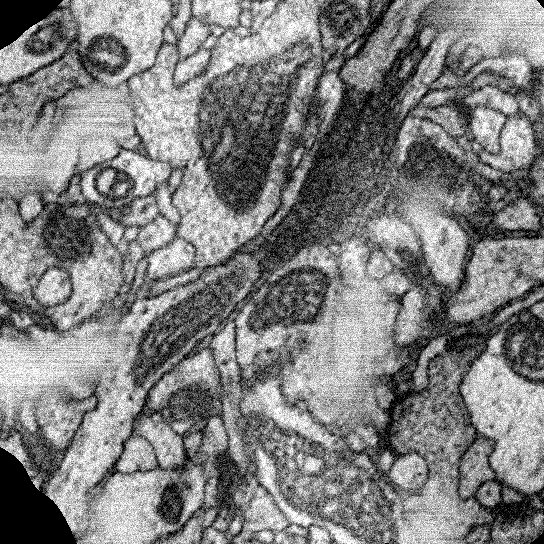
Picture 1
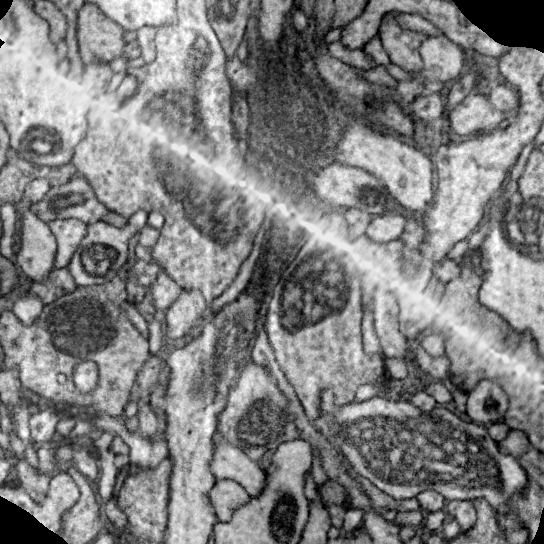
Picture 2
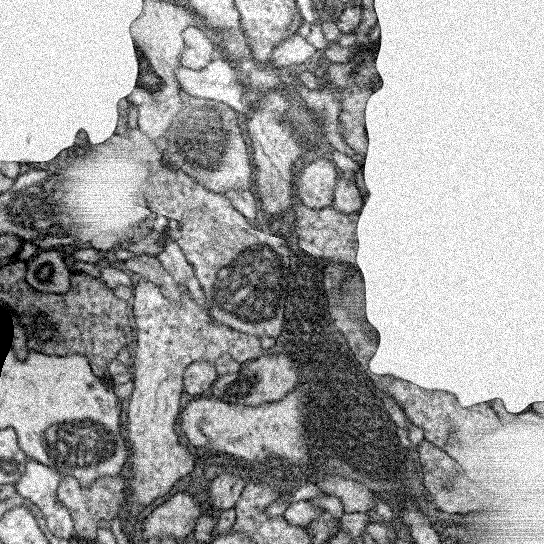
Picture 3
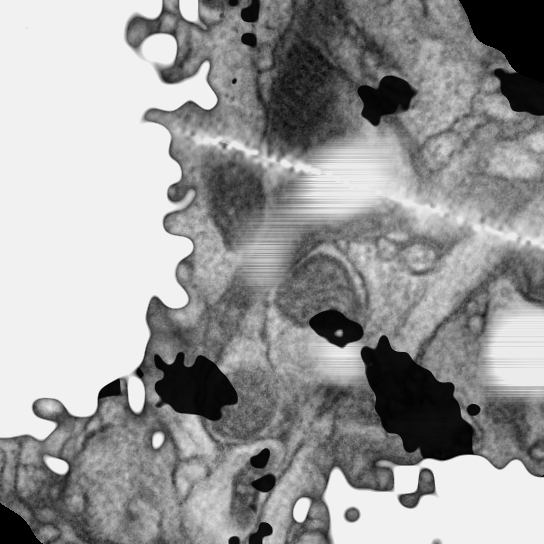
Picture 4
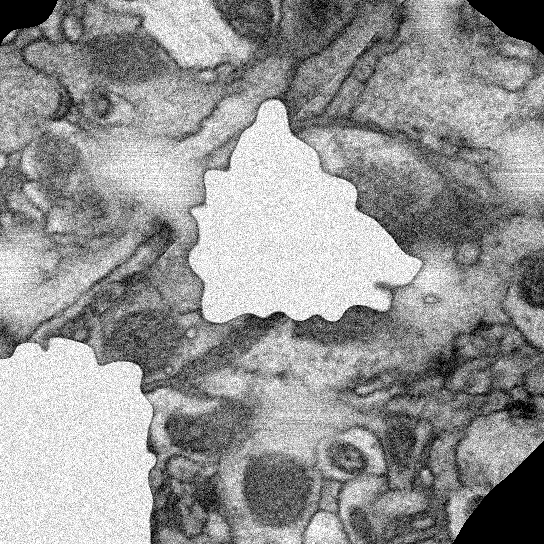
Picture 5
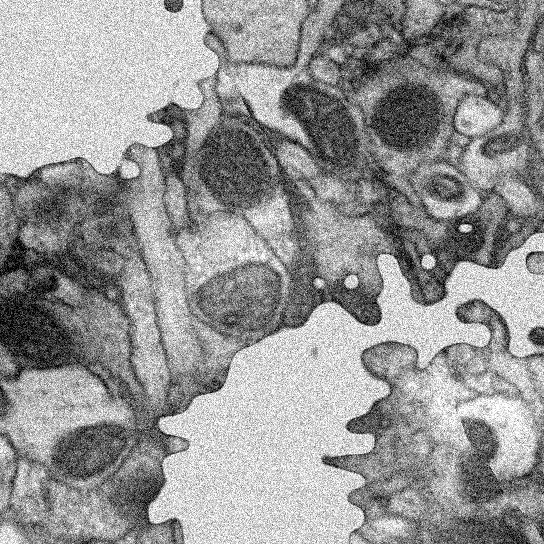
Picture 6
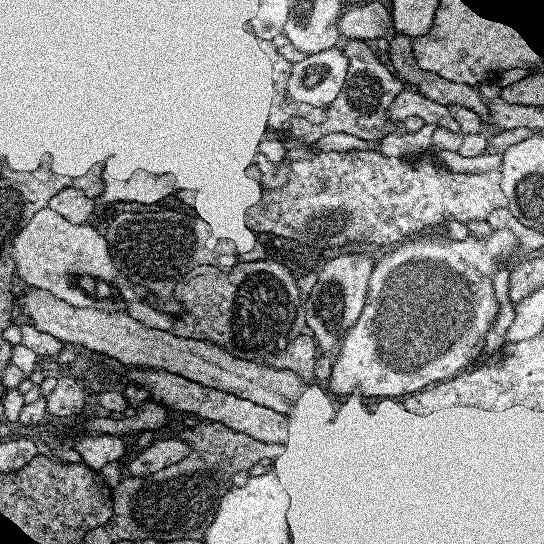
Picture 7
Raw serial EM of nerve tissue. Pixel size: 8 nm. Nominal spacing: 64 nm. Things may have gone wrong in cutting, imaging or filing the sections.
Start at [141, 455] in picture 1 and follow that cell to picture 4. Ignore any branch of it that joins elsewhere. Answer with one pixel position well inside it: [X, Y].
[186, 473]

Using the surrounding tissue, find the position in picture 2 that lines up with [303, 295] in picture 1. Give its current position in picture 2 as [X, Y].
[319, 285]

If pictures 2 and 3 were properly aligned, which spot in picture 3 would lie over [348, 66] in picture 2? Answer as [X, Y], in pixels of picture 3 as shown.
[315, 493]

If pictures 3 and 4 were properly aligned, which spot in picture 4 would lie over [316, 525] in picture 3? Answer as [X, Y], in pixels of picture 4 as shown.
[400, 61]

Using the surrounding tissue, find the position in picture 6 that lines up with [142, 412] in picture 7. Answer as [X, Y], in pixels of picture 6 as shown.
[94, 251]

